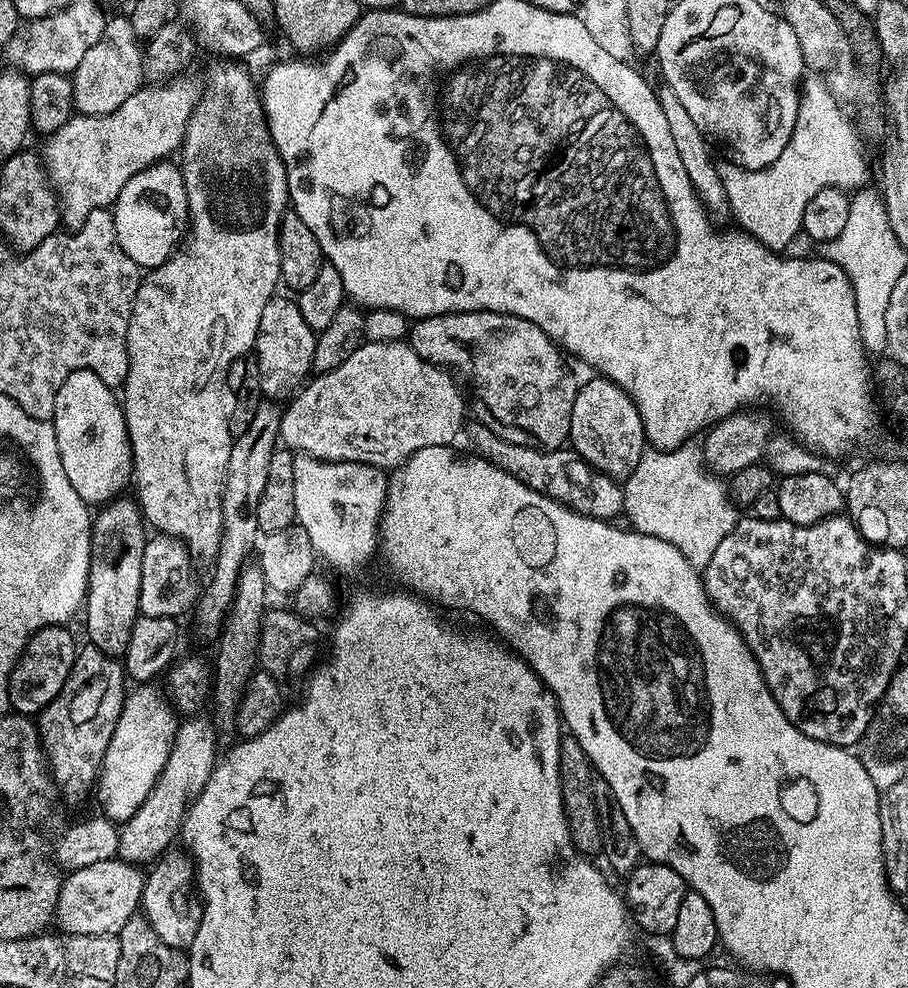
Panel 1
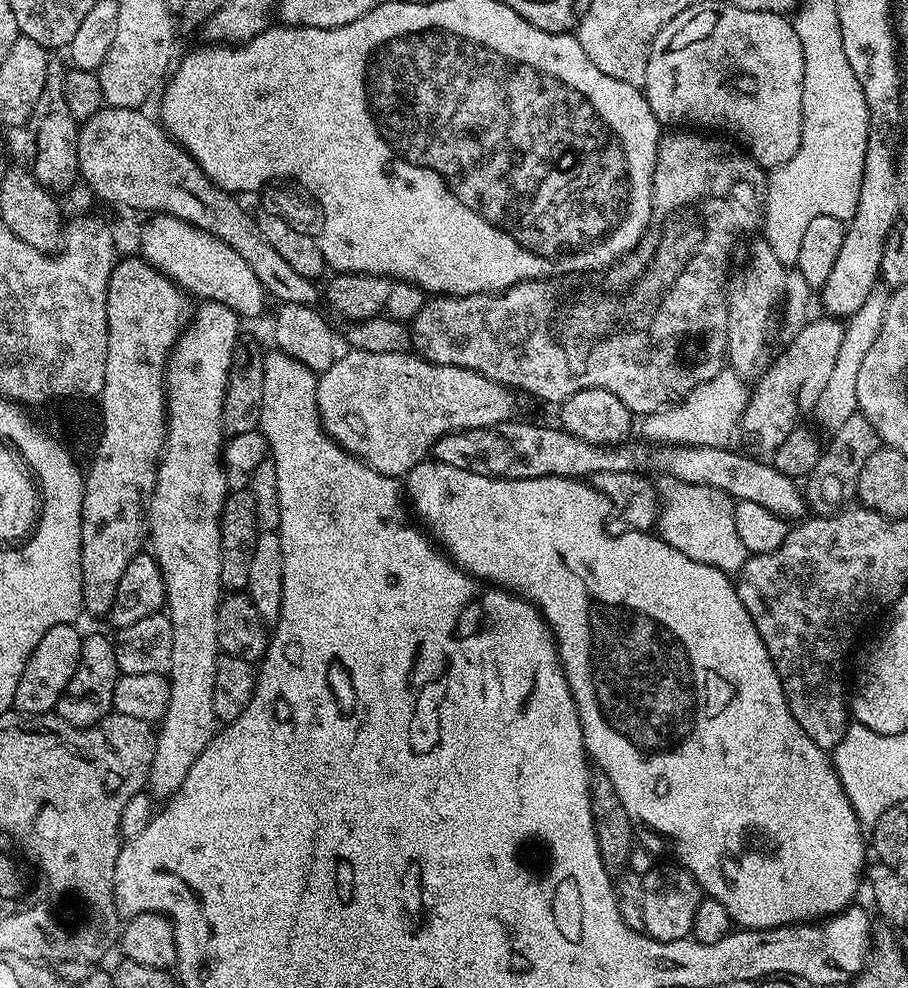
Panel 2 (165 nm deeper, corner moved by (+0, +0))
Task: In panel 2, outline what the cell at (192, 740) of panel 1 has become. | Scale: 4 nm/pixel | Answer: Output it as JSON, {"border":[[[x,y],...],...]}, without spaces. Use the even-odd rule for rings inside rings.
{"border":[[[217,300],[207,301],[201,303],[199,306],[201,308],[198,309],[197,312],[195,309],[190,323],[185,327],[184,331],[181,332],[176,340],[176,345],[172,347],[172,352],[168,355],[168,367],[164,369],[164,390],[166,393],[164,450],[160,457],[160,462],[156,466],[156,485],[152,491],[151,498],[148,499],[148,507],[146,509],[146,536],[150,541],[151,555],[156,557],[156,561],[160,567],[160,573],[164,579],[166,614],[170,618],[170,626],[174,630],[174,651],[170,653],[170,670],[166,674],[168,677],[168,685],[170,686],[170,702],[166,706],[164,719],[159,721],[158,724],[154,762],[150,766],[150,774],[148,775],[148,782],[146,785],[147,791],[160,802],[167,801],[169,796],[173,796],[173,794],[179,790],[182,786],[182,782],[186,782],[186,774],[190,774],[190,766],[194,766],[198,754],[202,754],[202,750],[206,750],[206,746],[211,742],[214,729],[218,724],[216,715],[214,714],[214,670],[216,669],[218,658],[222,654],[218,646],[218,606],[222,599],[222,589],[220,586],[220,515],[222,514],[224,500],[228,497],[230,491],[230,485],[228,485],[230,476],[223,463],[221,463],[222,449],[226,443],[224,395],[228,389],[228,371],[232,365],[232,355],[236,349],[237,340],[241,339],[242,336],[242,332],[240,332],[242,320],[241,317],[237,316],[233,308],[225,304],[219,304]]]}

